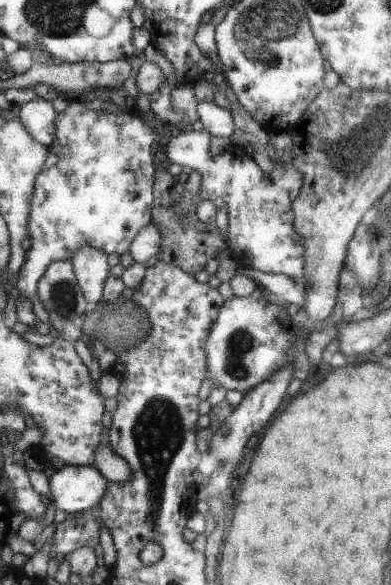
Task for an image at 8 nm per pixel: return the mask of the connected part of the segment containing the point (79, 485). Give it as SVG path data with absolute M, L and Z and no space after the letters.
M64 466L55 471L48 482L39 482L41 488L46 492L50 502L56 509L71 515L83 511L89 511L97 506L102 496L105 495L105 487L108 485L105 477L98 470L84 466Z

